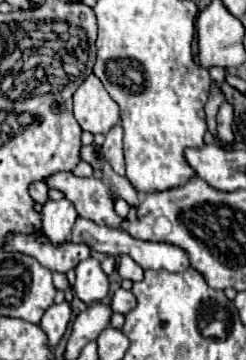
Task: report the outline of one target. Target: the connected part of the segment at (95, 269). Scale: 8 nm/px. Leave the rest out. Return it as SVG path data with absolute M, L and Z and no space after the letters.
M91 256L79 262L75 274L77 274L77 282L73 290L85 304L95 304L109 294L109 280L97 258Z

